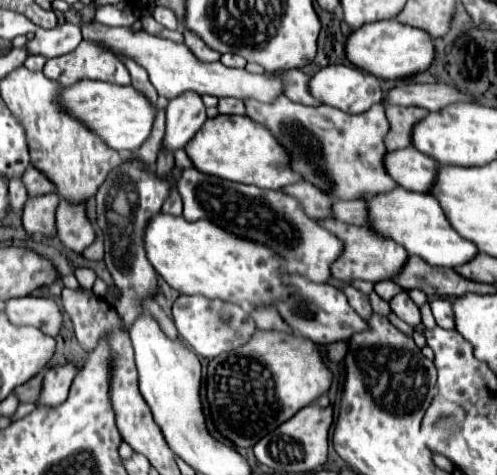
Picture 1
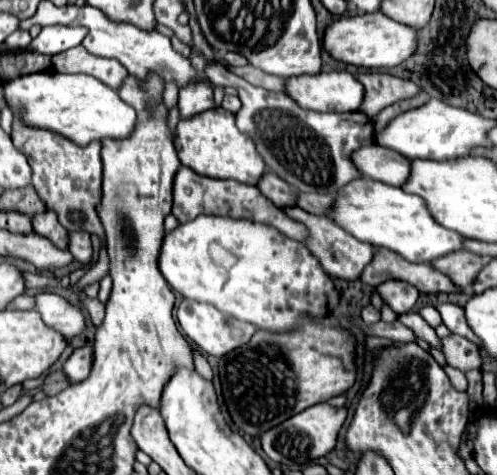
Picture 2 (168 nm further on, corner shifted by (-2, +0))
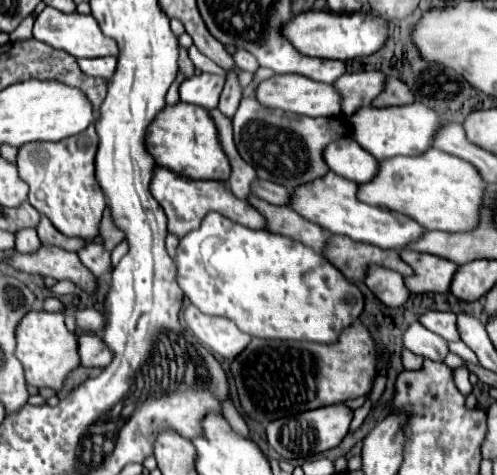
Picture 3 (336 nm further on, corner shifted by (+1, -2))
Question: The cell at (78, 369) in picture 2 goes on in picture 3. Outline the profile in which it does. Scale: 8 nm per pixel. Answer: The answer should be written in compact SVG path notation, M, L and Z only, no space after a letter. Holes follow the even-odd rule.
M82 334L80 342L80 360L82 366L108 366L112 360L112 352L104 346L104 340L98 334Z

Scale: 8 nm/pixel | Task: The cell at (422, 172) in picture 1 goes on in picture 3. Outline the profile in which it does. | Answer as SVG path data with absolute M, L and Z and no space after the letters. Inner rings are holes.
M350 136L340 138L340 142L332 142L324 152L324 160L332 172L360 184L370 182L378 172L378 160Z

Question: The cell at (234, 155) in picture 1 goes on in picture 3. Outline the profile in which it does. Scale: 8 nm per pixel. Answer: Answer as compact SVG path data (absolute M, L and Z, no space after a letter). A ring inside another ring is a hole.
M184 102L174 106L166 104L166 108L160 110L160 118L148 126L148 154L156 158L156 166L162 164L164 168L192 180L228 180L230 176L230 164L220 148L216 126L202 106Z

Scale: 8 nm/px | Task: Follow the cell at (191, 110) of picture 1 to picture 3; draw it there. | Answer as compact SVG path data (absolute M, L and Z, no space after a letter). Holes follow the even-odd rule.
M194 74L180 86L180 100L202 106L206 110L216 108L224 82L226 80L220 74Z

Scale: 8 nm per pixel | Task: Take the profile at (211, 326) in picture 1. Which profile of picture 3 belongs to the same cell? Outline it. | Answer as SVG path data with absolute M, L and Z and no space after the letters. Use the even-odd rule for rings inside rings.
M192 304L184 310L184 320L186 320L188 328L192 330L192 334L206 348L218 352L226 360L236 358L236 354L240 354L250 342L250 336L246 332L242 332L232 320L208 316Z

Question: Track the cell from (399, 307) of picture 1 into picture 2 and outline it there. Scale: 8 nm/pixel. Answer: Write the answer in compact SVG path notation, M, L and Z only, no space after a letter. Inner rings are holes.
M389 280L387 284L379 284L377 292L381 298L391 306L395 314L407 314L415 308L419 292L415 286L401 282L401 280Z

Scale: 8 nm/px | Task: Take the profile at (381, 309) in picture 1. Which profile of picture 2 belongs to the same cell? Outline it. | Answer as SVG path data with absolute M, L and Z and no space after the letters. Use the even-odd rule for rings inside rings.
M409 312L409 314L403 314L401 318L397 318L401 324L405 324L407 328L411 328L413 332L415 332L415 336L417 338L421 338L421 340L425 340L425 342L429 342L433 348L439 348L439 338L437 338L437 334L435 334L435 330L417 314L417 312Z

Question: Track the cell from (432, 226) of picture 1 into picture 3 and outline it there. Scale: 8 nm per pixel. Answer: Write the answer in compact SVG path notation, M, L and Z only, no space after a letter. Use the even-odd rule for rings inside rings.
M328 172L324 178L318 178L316 182L308 182L308 186L298 186L296 190L292 190L294 200L288 206L332 234L342 234L356 242L368 242L378 248L390 248L396 252L404 250L410 242L416 242L424 234L424 228L412 218L388 208L360 202L356 198L356 190L356 182L346 180L334 172Z

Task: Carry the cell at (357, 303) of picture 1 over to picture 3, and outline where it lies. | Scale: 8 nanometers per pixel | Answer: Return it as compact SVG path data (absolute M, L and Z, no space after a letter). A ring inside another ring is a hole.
M370 394L366 396L365 403L358 409L353 411L353 419L350 424L350 430L352 432L356 431L363 423L364 419L367 417L371 410L371 400Z

